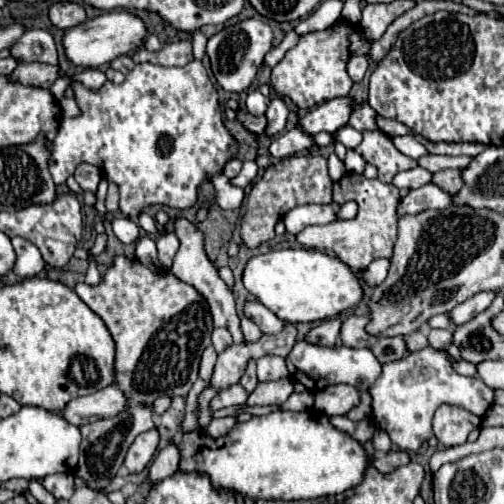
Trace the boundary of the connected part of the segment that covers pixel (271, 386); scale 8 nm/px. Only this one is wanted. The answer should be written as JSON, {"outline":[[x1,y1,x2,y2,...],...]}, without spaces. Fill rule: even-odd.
{"outline":[[282,378,276,382,262,382,248,396,246,406,268,406,268,404,284,404,292,394,294,384,290,378]]}

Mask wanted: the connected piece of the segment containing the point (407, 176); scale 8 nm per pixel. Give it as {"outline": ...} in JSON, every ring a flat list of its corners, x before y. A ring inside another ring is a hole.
{"outline":[[416,166,414,170,406,170,394,176,394,186,398,188,418,188,430,182,432,174,428,174,426,169]]}

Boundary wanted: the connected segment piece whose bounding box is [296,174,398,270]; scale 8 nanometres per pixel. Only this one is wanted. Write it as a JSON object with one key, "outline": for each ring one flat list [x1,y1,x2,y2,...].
{"outline":[[346,174,344,180,336,180,332,186,332,200,338,204,344,204,346,200,358,202,358,214,354,220,338,220,328,226,314,226,302,230,296,240,304,248,314,248,320,252,334,254,336,258,342,258,352,270,364,270,372,260,376,258,392,258,392,248,396,242,398,232,398,214,394,210,394,186,382,184,380,180,366,180,360,178,358,182,352,174]]}

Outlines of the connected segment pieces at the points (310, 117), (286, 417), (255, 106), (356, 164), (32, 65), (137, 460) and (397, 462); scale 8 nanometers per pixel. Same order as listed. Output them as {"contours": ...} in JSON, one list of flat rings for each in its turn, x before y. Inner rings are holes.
{"contours":[[[334,98,316,108,310,108,298,120,298,126,306,134,316,134,316,132,334,134,338,128,348,124,352,108,354,108,354,104,350,98]],[[280,410,266,416,252,416,248,422,236,422,234,428,220,438,210,438,204,430,198,428,182,434,182,440,178,442,178,450,180,450,180,464,178,464,180,472,204,474,210,478,214,490,228,490,232,494,238,492,250,500,258,500,258,498,312,500,320,496,340,494,360,484,370,464,368,456,364,454,364,448,348,434,336,430,328,422,328,416,318,410,304,410,304,412]],[[260,90,250,92,248,98,246,98,246,108,248,108,248,112,254,114,254,116,264,116,268,104,270,104,270,96,262,96]],[[346,150,346,158,344,158,344,166,348,172,356,172,356,174,362,174,364,172,364,166,366,162,362,160,360,154,356,154,354,150]],[[22,62,14,70,12,78,22,84,28,84,28,86,50,88,60,78,60,66,42,64,42,62]],[[156,428,148,430,144,434,138,434,138,438,132,442,132,446,126,454,126,460,124,460,126,468,130,472,142,472,156,452,158,440,160,440,160,434,158,434]],[[389,451,384,456,376,456,372,466,380,472,392,472,392,470,398,468,400,465,406,465,410,462,410,457,405,451]]]}

